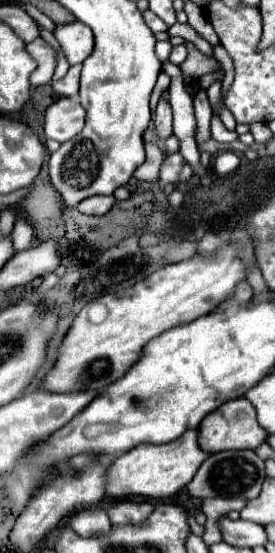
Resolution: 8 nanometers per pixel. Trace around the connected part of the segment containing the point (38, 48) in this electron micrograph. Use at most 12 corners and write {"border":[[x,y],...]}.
{"border":[[45,39],[27,43],[37,61],[31,85],[49,83],[57,67],[55,49]]}

